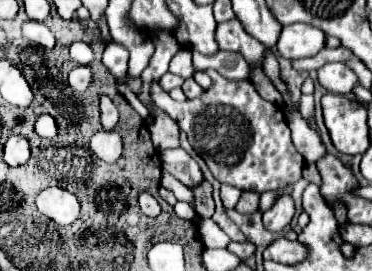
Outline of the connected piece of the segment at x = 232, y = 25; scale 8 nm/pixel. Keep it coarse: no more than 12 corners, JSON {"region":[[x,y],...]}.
{"region":[[236,18],[218,24],[220,50],[260,64],[266,46],[250,38]]}

